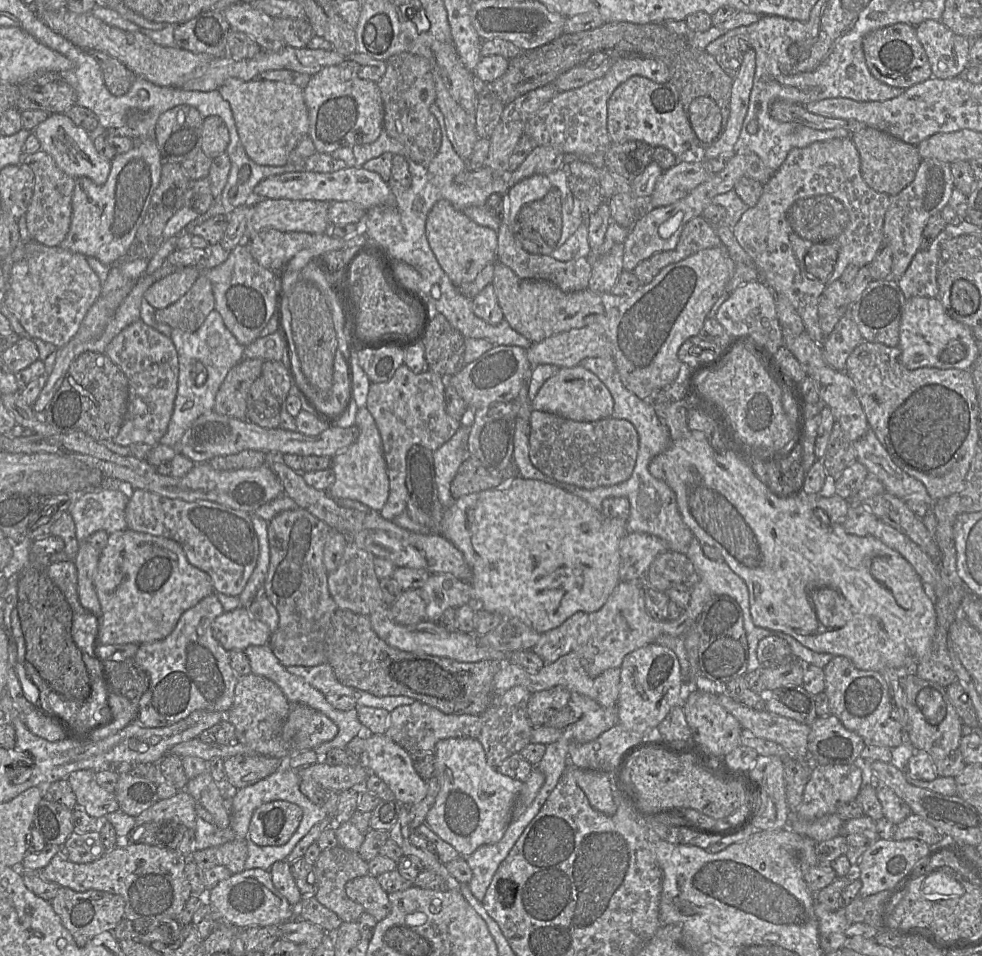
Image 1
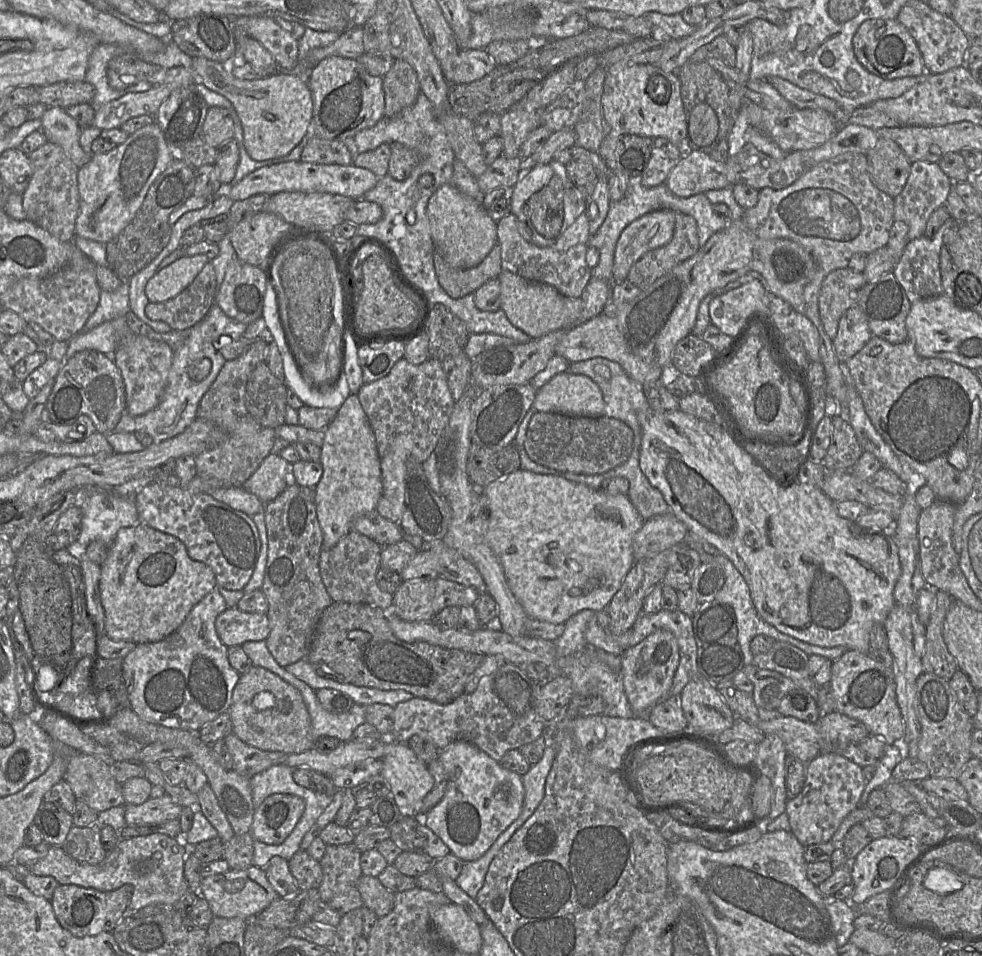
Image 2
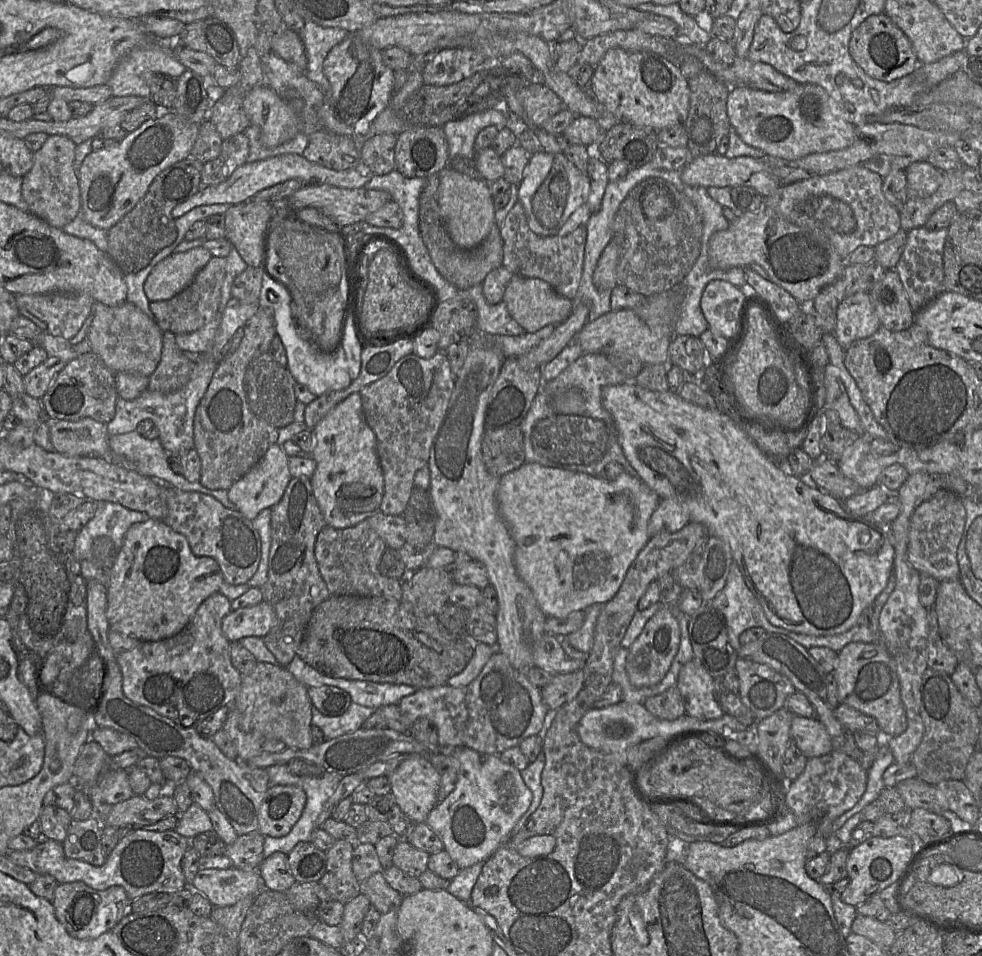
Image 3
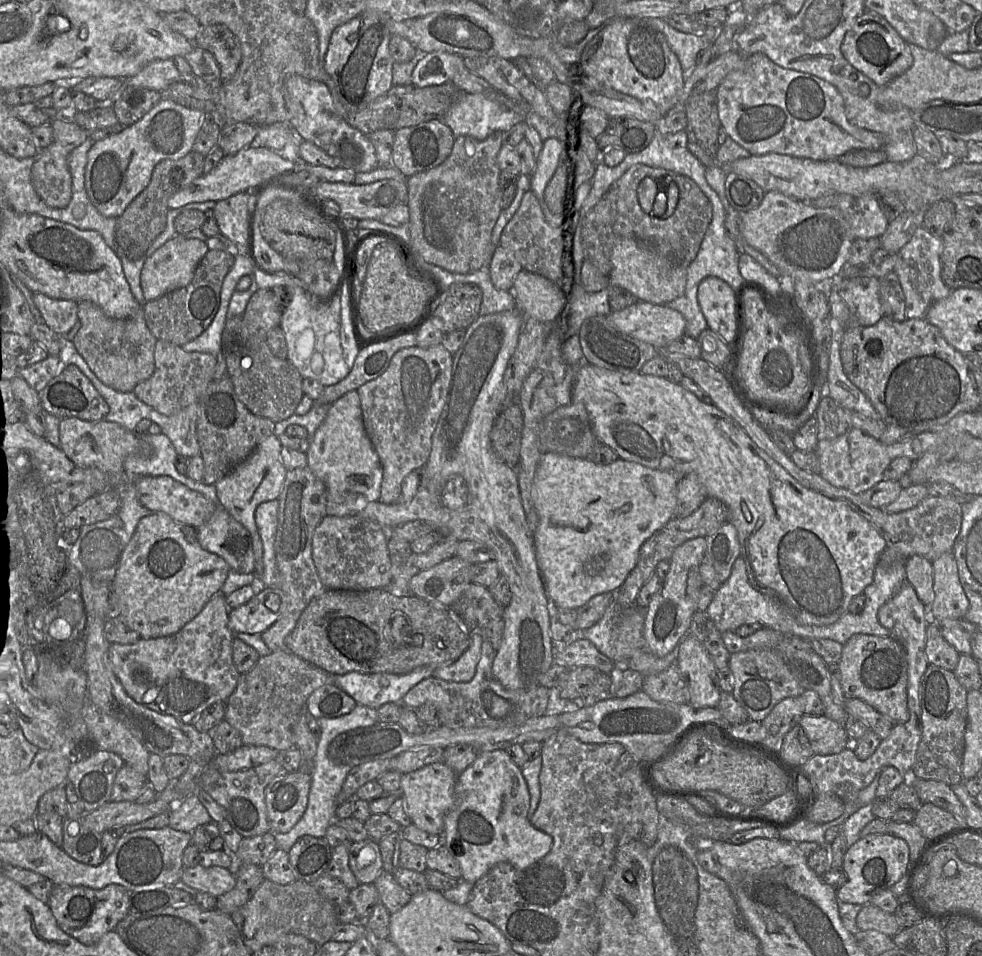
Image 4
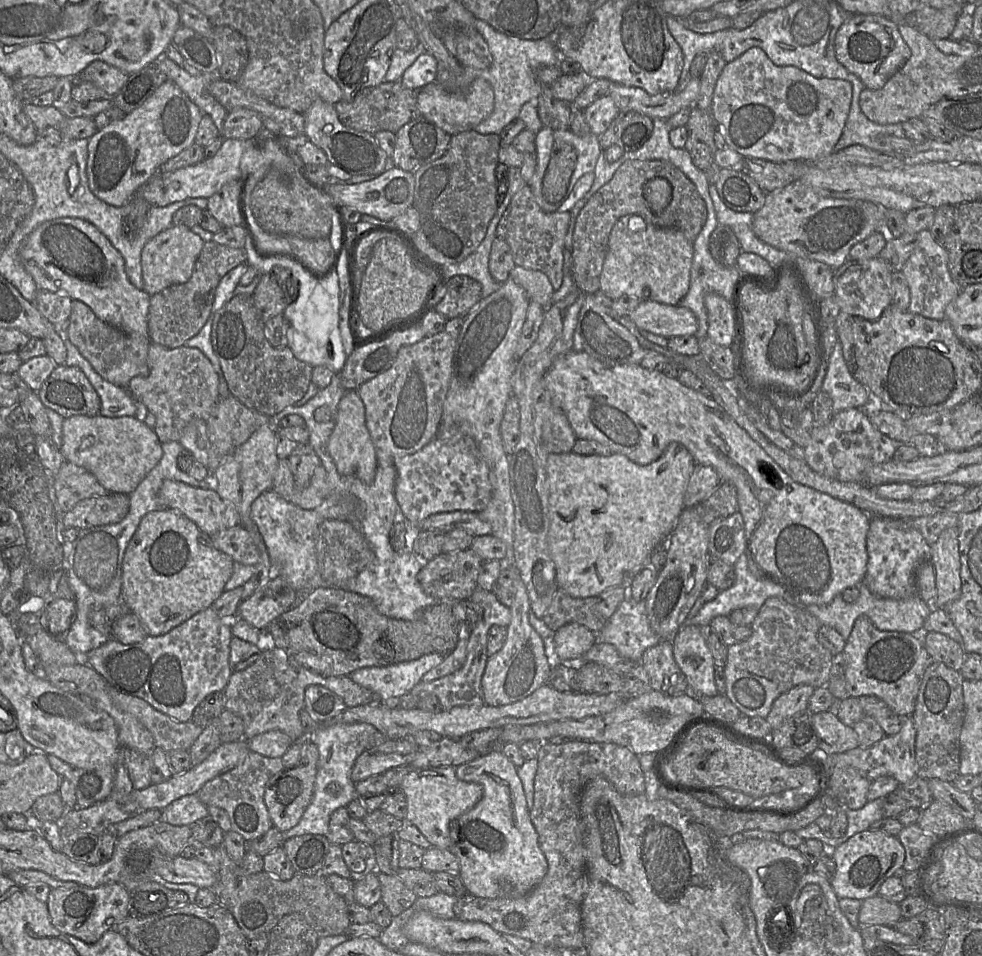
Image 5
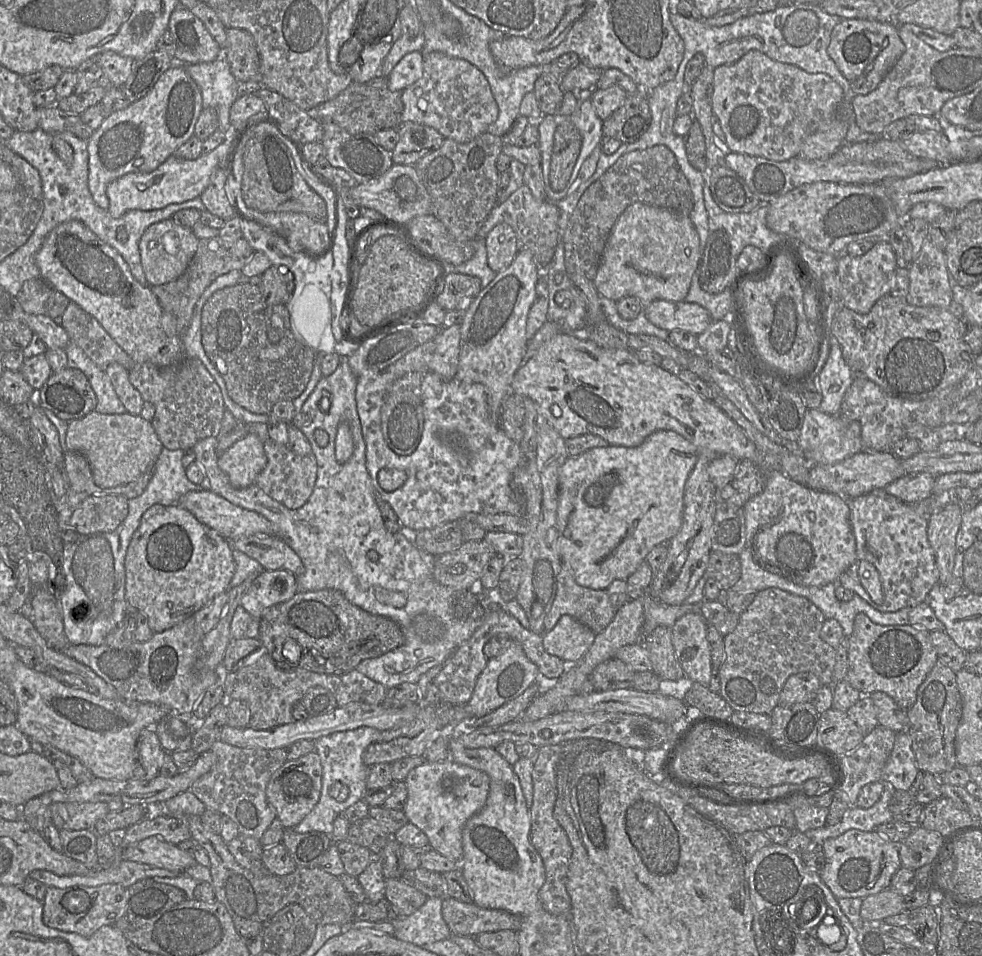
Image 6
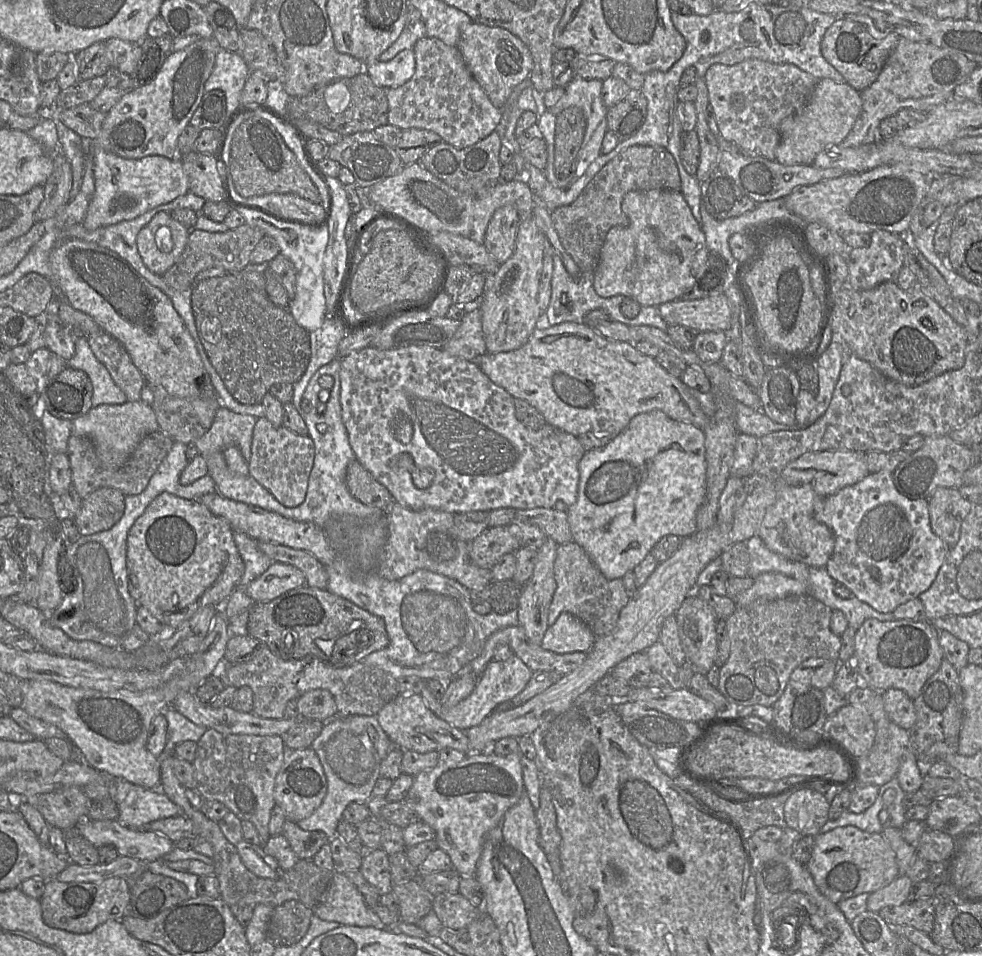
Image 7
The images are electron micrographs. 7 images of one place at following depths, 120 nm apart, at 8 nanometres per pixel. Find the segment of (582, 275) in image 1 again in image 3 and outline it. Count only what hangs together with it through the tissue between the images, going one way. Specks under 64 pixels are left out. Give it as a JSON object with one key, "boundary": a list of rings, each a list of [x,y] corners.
{"boundary":[[[517,201],[500,228],[503,239],[503,266],[523,277],[538,278],[547,282],[558,294],[575,298],[583,273],[586,226],[579,226],[566,236],[539,236],[529,227],[521,202]]]}

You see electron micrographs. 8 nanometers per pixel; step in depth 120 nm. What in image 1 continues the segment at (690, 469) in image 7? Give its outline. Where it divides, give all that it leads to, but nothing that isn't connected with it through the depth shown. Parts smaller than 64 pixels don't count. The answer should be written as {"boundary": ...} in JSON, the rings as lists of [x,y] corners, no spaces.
{"boundary":[[[516,476],[508,483],[502,483],[498,487],[453,500],[445,510],[439,534],[449,540],[463,554],[465,561],[472,569],[473,576],[470,585],[474,606],[498,614],[502,618],[517,618],[537,633],[542,634],[560,626],[576,612],[593,613],[601,609],[606,603],[620,582],[620,543],[623,537],[627,535],[626,523],[627,521],[619,518],[605,517],[601,511],[594,509],[582,498],[553,484]]]}

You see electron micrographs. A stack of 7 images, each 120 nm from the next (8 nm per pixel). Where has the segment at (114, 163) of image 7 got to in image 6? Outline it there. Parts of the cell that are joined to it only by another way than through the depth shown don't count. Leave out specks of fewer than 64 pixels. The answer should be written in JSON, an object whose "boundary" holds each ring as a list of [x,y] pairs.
{"boundary":[[[227,132],[223,143],[207,155],[195,160],[184,160],[171,155],[157,169],[149,173],[128,173],[111,182],[106,189],[109,199],[108,212],[113,218],[119,218],[130,210],[151,211],[165,208],[170,204],[179,204],[198,198],[207,188],[211,174],[218,168],[226,172],[233,162],[239,148],[240,137],[235,132]]]}

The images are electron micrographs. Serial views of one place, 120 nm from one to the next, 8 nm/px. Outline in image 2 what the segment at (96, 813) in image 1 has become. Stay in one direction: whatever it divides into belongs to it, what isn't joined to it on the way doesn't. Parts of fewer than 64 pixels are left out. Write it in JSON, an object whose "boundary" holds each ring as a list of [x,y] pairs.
{"boundary":[[[73,753],[69,759],[64,780],[69,784],[76,800],[84,802],[97,813],[113,807],[125,805],[122,785],[118,784],[110,772],[110,766],[102,760],[84,753]]]}

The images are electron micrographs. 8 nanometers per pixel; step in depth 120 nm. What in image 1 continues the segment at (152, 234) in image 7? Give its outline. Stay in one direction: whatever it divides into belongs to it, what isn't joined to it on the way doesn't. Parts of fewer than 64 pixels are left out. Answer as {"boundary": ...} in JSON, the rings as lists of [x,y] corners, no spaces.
{"boundary":[[[186,266],[152,284],[143,298],[156,310],[164,309],[184,296],[197,280],[200,267]]]}

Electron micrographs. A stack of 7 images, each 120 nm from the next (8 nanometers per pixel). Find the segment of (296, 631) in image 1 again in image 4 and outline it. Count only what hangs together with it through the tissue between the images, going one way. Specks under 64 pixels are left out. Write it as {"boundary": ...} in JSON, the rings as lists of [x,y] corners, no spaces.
{"boundary":[[[309,469],[288,470],[278,497],[278,523],[275,536],[275,556],[278,569],[278,587],[286,597],[286,609],[281,617],[261,634],[272,651],[286,650],[285,640],[294,630],[301,614],[309,603],[327,589],[322,584],[312,558],[313,533],[321,520],[327,516],[327,489]]]}

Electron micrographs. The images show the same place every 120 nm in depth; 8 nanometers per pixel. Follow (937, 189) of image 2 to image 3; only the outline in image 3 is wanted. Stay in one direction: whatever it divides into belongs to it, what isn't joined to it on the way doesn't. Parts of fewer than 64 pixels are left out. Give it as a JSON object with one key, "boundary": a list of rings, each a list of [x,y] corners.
{"boundary":[[[927,161],[915,162],[906,169],[907,199],[926,198],[937,191],[943,173]]]}

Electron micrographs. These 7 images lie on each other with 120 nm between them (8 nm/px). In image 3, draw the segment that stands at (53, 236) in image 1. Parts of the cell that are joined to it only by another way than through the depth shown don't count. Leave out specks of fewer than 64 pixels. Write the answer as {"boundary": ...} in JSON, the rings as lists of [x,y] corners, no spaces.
{"boundary":[[[50,135],[43,146],[33,153],[33,166],[23,177],[22,196],[29,212],[50,226],[62,229],[81,210],[78,174],[74,169],[76,144],[62,135]]]}

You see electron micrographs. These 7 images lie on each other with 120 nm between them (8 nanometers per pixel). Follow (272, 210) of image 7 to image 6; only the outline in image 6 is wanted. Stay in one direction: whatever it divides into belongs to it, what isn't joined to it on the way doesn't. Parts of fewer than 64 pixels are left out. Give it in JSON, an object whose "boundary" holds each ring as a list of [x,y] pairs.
{"boundary":[[[242,196],[244,215],[257,221],[259,224],[272,230],[279,236],[285,238],[290,246],[297,247],[312,257],[321,257],[328,252],[330,244],[330,232],[327,223],[314,221],[306,214],[298,212],[266,212],[262,213],[245,207],[246,203]]]}

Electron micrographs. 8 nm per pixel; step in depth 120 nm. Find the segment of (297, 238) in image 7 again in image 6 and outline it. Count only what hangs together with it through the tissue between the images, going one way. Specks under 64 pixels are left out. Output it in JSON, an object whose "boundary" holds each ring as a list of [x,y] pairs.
{"boundary":[[[241,216],[243,238],[254,251],[266,254],[272,265],[285,266],[294,275],[294,291],[286,304],[290,314],[291,332],[294,338],[310,347],[316,353],[334,353],[337,341],[332,330],[331,313],[331,272],[333,268],[333,252],[329,251],[322,258],[313,258],[297,247],[290,246],[281,236],[267,227],[249,221]]]}

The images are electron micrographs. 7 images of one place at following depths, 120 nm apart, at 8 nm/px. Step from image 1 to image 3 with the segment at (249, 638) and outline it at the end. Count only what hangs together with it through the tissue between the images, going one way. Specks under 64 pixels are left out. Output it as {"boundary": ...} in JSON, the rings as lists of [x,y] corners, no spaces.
{"boundary":[[[262,601],[252,607],[232,610],[222,621],[222,632],[231,643],[235,643],[246,637],[264,638],[276,623],[273,607]]]}

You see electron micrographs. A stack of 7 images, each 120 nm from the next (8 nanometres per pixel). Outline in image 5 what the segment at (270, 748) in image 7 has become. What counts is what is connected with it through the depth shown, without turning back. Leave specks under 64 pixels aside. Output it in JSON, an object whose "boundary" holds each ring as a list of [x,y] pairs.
{"boundary":[[[250,751],[233,769],[206,782],[196,795],[206,807],[223,809],[231,829],[249,842],[261,837],[273,826],[264,801],[265,786],[272,776],[284,768],[281,758],[269,758]]]}

